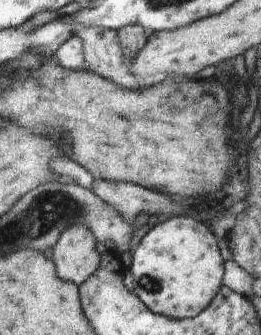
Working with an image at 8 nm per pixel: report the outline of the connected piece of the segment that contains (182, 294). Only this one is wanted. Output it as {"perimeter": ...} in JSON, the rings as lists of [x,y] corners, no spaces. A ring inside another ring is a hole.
{"perimeter":[[[176,216],[154,225],[133,250],[131,265],[127,269],[135,280],[135,295],[150,311],[172,319],[192,319],[202,314],[221,290],[223,259],[217,247],[217,239],[205,223],[191,217]]]}

